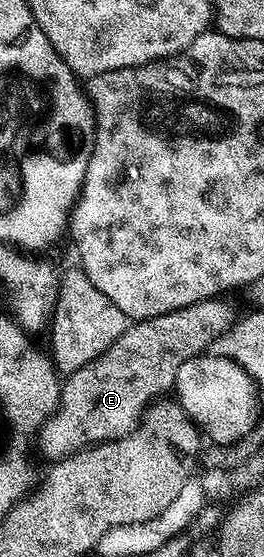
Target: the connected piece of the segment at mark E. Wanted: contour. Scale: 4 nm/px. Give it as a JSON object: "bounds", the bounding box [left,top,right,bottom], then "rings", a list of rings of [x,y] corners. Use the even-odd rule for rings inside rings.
{"bounds":[37,298,237,462],"rings":[[[211,298],[198,301],[165,316],[153,316],[149,320],[134,322],[127,327],[117,342],[113,343],[108,351],[102,352],[93,363],[87,363],[81,370],[68,374],[60,386],[57,407],[37,434],[37,446],[39,445],[40,451],[48,457],[48,462],[62,461],[63,458],[71,457],[83,449],[106,441],[115,441],[131,433],[141,422],[150,405],[164,396],[165,391],[170,392],[174,388],[179,367],[185,361],[202,354],[216,337],[231,328],[237,313],[223,301],[226,300]]]}

